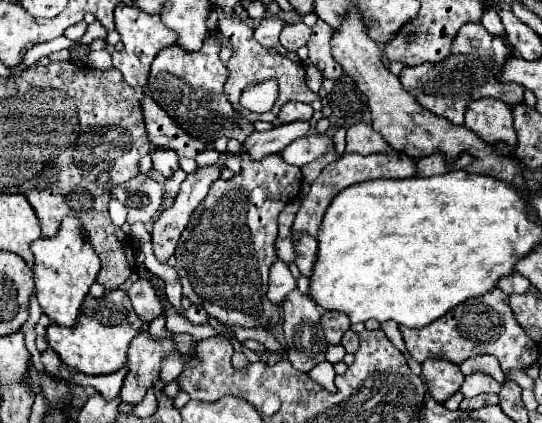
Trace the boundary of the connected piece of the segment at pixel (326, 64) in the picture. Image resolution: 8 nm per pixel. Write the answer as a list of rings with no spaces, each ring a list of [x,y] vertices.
[[[318,19],[318,23],[312,27],[312,35],[310,41],[306,43],[308,47],[308,61],[328,79],[338,79],[342,75],[342,67],[334,61],[332,57],[332,39],[334,31],[330,25],[326,25],[322,19]]]

